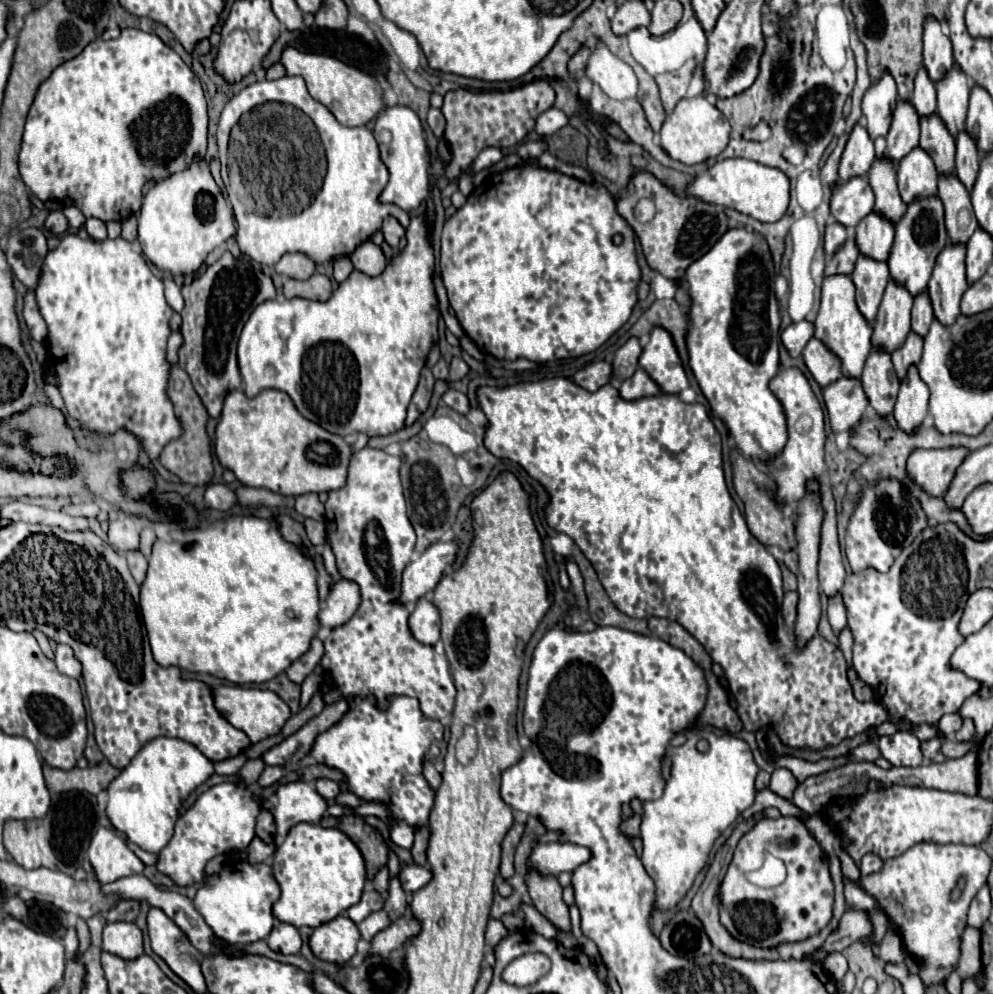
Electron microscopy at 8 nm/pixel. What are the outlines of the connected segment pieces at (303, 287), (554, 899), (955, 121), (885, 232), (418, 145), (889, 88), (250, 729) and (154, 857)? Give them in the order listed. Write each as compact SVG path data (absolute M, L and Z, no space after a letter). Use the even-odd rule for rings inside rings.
M314 274L308 280L286 280L284 282L286 298L306 298L306 300L326 302L330 294L332 294L332 284L322 274Z
M528 872L526 876L528 894L534 902L534 908L546 916L556 930L570 932L570 914L568 906L562 900L562 886L554 876L540 876L536 872Z
M954 66L944 80L936 82L936 92L938 92L936 114L956 140L958 134L964 130L972 80L968 80L968 76L964 76L964 72L960 72L960 68Z
M876 212L868 214L854 228L854 242L858 246L858 252L872 260L888 262L892 250L892 232L894 232L892 222L884 220L882 216L876 216Z
M392 106L386 108L374 126L374 138L380 148L380 158L390 172L390 180L380 194L382 204L396 204L402 210L416 210L422 200L428 196L428 156L426 156L426 140L422 134L422 124L410 108Z
M886 72L878 82L874 82L862 100L862 112L868 122L868 134L872 140L884 138L892 124L892 108L896 108L898 92L894 78Z
M212 686L212 698L214 698L214 706L216 710L238 730L242 730L250 742L260 742L268 736L274 736L276 732L280 732L280 728L286 724L286 720L290 718L290 708L286 706L286 702L270 692L270 690L260 690L260 688L242 688L242 686Z
M128 842L128 846L132 848L132 852L146 864L146 866L152 866L152 864L156 864L158 862L158 854L152 854L152 852L146 852L146 850L142 850L142 848L138 848L136 844L132 844L132 842Z

